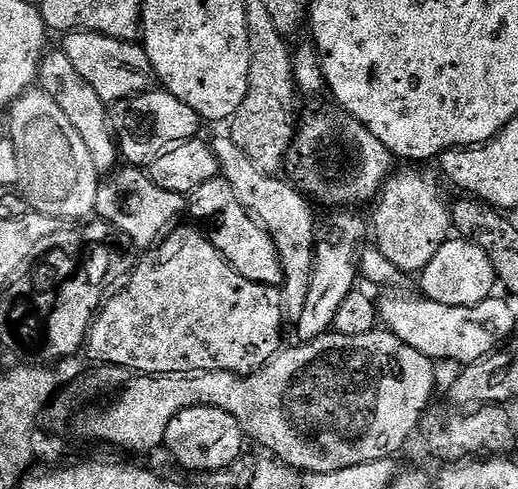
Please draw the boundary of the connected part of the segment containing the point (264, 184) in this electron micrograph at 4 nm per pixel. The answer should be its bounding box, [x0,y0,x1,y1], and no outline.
[212,137,316,321]

